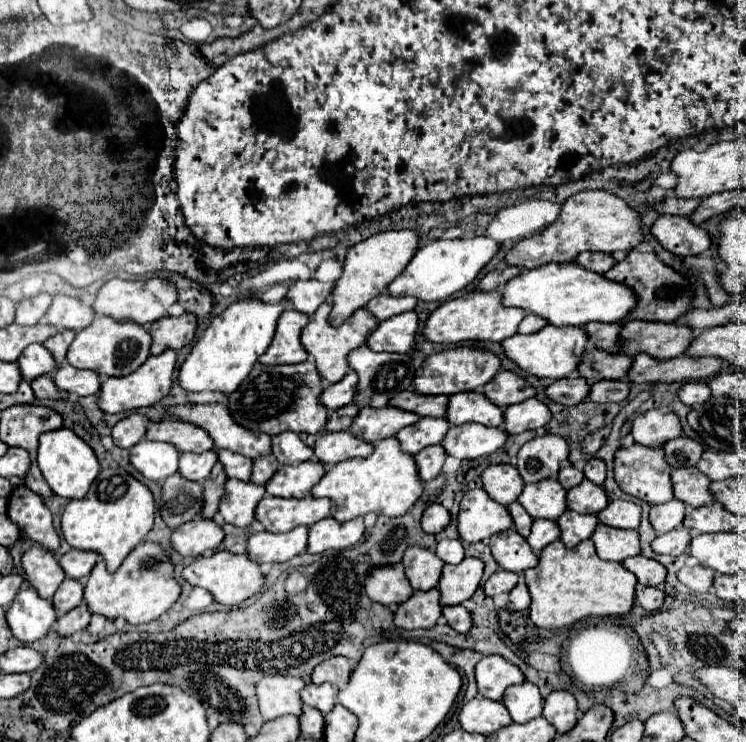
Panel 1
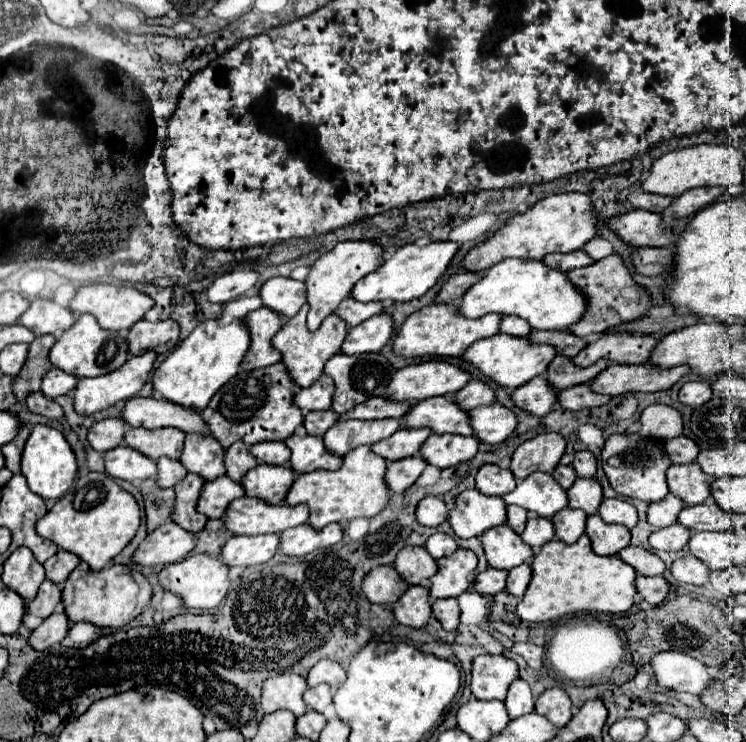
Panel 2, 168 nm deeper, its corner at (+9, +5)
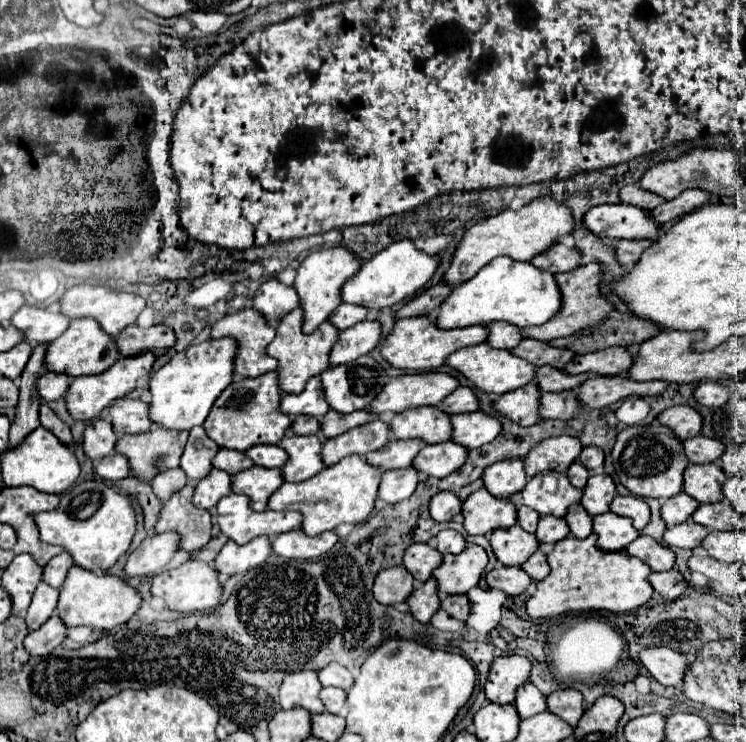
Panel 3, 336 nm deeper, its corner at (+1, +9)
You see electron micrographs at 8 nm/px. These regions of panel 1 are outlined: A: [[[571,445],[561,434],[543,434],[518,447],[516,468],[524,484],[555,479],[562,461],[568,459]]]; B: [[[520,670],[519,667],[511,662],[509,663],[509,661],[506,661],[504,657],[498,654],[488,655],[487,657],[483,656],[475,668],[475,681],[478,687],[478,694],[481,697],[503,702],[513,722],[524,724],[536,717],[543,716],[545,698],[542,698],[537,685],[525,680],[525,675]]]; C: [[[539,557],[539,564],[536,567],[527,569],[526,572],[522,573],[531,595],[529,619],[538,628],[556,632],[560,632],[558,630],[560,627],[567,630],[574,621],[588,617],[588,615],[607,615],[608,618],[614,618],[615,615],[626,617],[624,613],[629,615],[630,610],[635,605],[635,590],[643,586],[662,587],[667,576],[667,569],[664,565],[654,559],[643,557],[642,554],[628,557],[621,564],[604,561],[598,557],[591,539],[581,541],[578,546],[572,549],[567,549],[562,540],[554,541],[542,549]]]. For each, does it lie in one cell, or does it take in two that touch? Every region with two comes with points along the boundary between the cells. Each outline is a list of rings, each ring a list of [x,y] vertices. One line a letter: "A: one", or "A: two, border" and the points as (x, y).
A: one
B: two, border (524, 680), (508, 686), (503, 692), (503, 701)
C: two, border (621, 563), (636, 577), (638, 586)

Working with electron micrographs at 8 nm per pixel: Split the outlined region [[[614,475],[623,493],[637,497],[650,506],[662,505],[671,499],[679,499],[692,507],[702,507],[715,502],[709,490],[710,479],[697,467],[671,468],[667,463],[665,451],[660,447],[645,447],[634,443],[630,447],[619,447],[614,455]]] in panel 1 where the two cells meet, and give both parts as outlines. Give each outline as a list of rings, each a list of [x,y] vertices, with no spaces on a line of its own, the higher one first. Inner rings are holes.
[[[634,443],[630,447],[619,447],[614,455],[614,475],[623,493],[637,497],[650,506],[662,505],[675,499],[671,483],[671,466],[667,463],[665,451],[660,447],[645,447]]]
[[[695,466],[671,468],[671,483],[674,497],[683,501],[688,507],[692,507],[692,509],[702,507],[703,505],[711,505],[715,502],[714,496],[709,490],[710,479]]]

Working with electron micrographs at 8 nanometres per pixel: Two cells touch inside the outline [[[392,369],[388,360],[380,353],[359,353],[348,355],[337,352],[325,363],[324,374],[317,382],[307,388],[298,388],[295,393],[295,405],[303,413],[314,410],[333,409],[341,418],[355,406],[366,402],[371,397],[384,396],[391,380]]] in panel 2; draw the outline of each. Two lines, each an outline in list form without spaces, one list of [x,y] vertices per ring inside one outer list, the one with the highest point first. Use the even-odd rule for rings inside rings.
[[[339,351],[327,360],[324,373],[331,376],[335,383],[331,409],[343,418],[346,412],[350,412],[355,406],[366,402],[369,398],[384,396],[394,370],[388,360],[380,353],[366,352],[348,355]]]
[[[328,374],[320,376],[317,382],[307,388],[298,388],[295,393],[295,405],[303,413],[314,410],[331,409],[333,395],[335,393],[335,383]]]

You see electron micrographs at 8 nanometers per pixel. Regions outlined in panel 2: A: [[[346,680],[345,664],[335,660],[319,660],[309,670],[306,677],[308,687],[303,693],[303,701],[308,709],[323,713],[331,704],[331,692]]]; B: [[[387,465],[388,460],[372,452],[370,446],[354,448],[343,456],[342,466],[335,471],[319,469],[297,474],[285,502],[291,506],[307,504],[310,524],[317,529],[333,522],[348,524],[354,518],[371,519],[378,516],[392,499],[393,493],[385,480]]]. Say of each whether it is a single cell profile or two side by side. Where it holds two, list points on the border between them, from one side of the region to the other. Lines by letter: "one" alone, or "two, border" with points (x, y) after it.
A: two, border (308, 687), (324, 682), (333, 688)
B: one

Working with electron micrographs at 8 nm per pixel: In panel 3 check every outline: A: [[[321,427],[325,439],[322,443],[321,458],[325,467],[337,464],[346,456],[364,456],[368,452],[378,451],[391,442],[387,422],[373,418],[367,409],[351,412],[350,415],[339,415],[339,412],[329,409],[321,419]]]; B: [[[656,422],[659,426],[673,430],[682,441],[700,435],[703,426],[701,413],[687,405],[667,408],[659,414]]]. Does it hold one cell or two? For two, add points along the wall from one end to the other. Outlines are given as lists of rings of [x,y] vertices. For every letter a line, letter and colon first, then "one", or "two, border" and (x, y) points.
A: two, border (373, 418), (340, 435), (325, 440)
B: one

